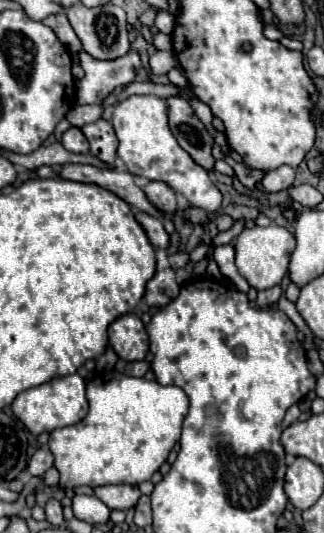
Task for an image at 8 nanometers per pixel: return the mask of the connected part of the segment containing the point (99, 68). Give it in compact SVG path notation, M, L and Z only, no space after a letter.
M131 48L125 58L101 62L81 50L79 64L85 70L85 76L77 82L77 104L99 104L115 88L127 86L135 80L137 70L141 68L141 58L139 52Z

